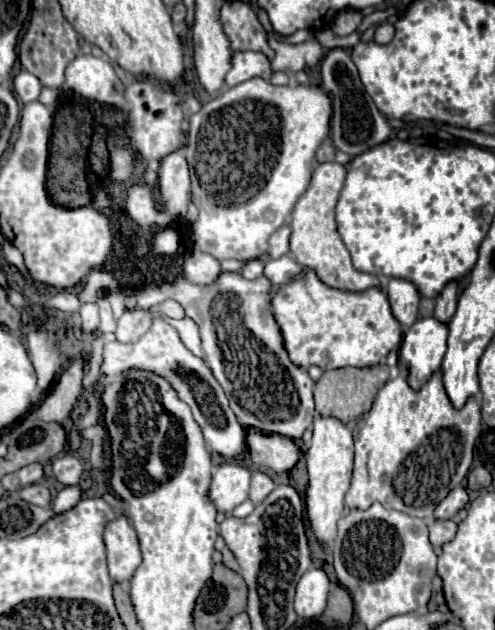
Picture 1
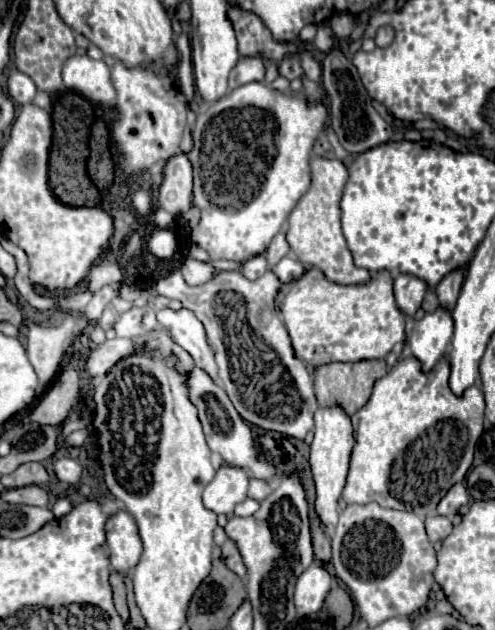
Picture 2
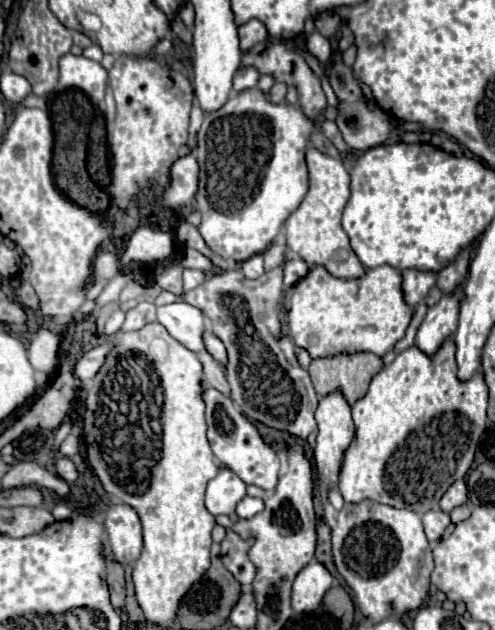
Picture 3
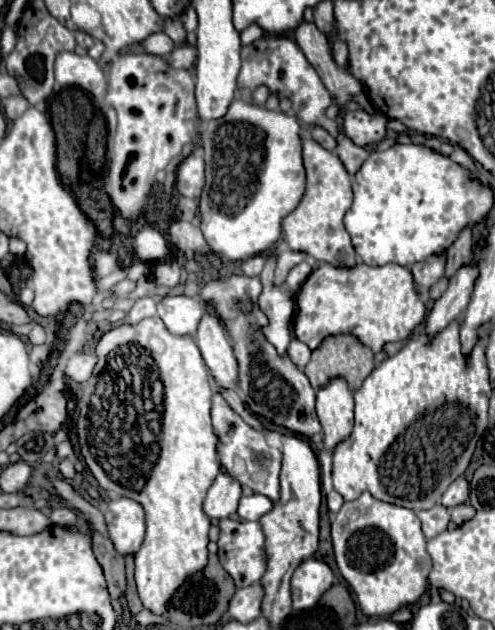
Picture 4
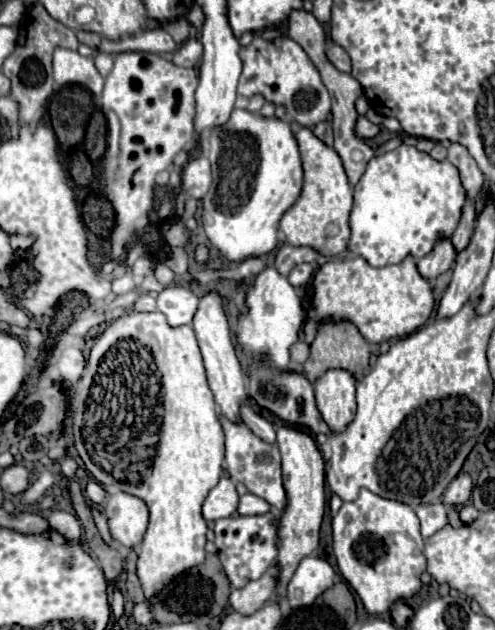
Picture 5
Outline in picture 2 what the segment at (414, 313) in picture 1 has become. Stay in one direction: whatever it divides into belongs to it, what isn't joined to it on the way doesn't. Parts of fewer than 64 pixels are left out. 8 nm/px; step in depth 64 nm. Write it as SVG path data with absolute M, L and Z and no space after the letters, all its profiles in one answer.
M400 272L400 276L394 276L396 302L408 318L412 318L414 312L420 308L426 292L428 284L424 284L424 280L420 280L418 276L408 276L404 272Z

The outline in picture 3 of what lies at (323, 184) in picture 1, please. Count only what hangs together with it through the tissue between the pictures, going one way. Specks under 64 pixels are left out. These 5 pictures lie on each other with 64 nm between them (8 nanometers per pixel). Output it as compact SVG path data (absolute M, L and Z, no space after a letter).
M308 146L306 150L306 164L310 174L310 190L302 204L286 220L288 248L308 264L322 264L330 274L338 278L358 278L364 274L364 266L360 264L360 260L356 260L356 254L348 244L348 234L340 224L344 204L348 204L350 174L342 160L326 156L314 146Z

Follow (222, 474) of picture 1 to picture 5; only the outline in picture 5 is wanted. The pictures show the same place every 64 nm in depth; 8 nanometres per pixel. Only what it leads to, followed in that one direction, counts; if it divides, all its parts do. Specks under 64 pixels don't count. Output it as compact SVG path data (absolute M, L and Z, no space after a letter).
M222 476L220 482L206 496L202 504L202 516L206 522L232 516L236 512L236 504L238 504L238 492L234 488L234 482L228 476Z

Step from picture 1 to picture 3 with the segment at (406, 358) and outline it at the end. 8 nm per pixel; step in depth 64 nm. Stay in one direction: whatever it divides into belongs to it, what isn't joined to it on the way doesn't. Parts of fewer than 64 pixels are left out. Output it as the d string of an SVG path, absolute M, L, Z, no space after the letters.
M456 292L456 296L442 296L438 304L428 308L416 334L416 346L422 352L434 354L440 344L456 332L456 308L460 308L460 292Z

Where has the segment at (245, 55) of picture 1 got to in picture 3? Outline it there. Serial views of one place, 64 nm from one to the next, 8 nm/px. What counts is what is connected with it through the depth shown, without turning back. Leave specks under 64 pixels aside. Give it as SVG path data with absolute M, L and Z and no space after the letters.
M254 68L238 70L238 74L234 76L234 92L242 92L242 90L248 90L248 88L254 88L258 78L260 78L260 74Z

